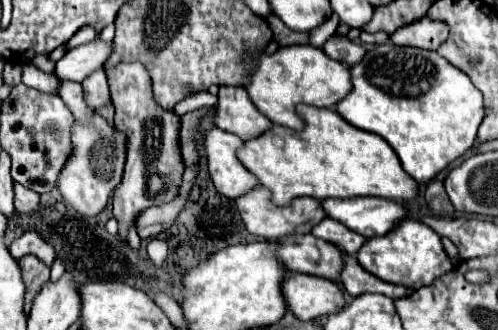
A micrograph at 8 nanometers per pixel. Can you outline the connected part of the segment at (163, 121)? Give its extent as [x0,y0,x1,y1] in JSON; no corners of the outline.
[106,64,184,242]

